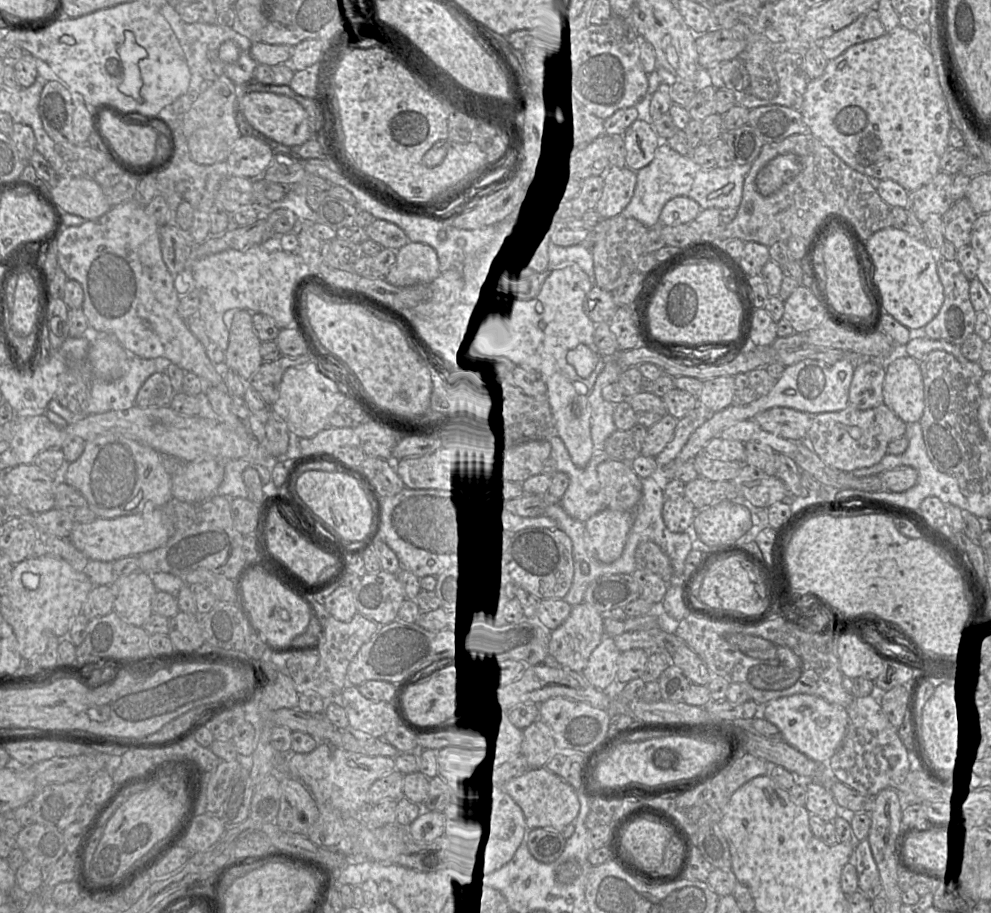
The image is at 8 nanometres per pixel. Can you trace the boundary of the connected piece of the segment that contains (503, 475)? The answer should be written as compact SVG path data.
M534 439L494 450L499 479L523 482L543 472L544 462L550 457L548 439Z

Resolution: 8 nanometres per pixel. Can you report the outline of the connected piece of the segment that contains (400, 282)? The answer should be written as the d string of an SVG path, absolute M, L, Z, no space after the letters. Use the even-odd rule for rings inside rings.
M408 242L396 251L396 261L384 279L397 287L429 284L440 274L436 251L423 243Z

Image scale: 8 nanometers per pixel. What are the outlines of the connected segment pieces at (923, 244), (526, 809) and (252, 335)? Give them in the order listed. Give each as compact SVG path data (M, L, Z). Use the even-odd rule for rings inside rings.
M895 227L875 232L866 240L866 250L872 259L874 280L880 290L885 313L910 330L923 329L938 314L944 302L944 288L937 272L938 254L926 241L917 240Z
M545 767L531 768L521 776L505 782L505 791L521 808L527 829L548 828L561 832L571 824L580 810L577 791Z
M238 310L229 327L224 364L244 379L250 380L263 363L261 343L253 328L252 314Z

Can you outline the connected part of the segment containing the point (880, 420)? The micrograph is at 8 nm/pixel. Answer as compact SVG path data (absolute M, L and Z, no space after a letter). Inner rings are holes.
M885 404L878 407L859 410L848 406L836 412L824 412L812 416L812 423L806 435L806 442L819 458L828 466L845 472L871 467L887 455L887 447L892 441L906 434L907 424L903 422Z

